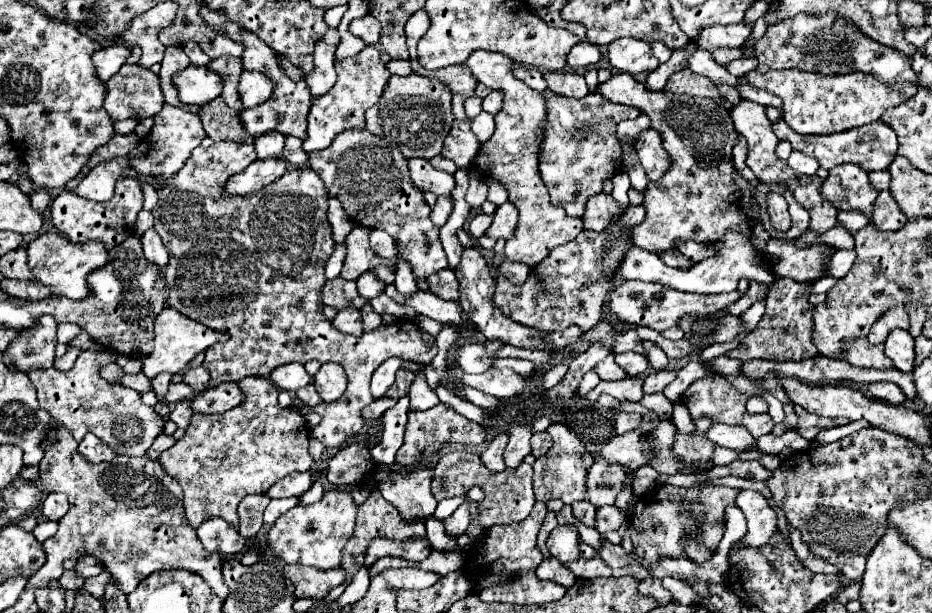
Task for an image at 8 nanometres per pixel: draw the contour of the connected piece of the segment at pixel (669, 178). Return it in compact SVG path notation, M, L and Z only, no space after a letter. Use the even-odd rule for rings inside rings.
M614 74L608 82L598 86L598 94L608 98L610 102L634 106L640 112L648 114L650 126L660 132L662 144L664 144L664 148L668 152L668 158L670 158L668 172L660 180L650 182L646 192L644 192L646 218L636 228L632 228L632 240L636 242L636 246L646 248L650 252L662 252L662 250L674 248L676 240L694 240L694 242L714 244L716 240L720 240L720 236L724 236L726 230L736 230L744 236L752 236L752 228L758 222L776 240L796 240L808 230L810 214L806 212L806 208L802 208L794 200L788 186L784 186L784 184L762 184L762 182L754 186L738 174L738 170L734 168L734 162L732 162L732 148L738 144L738 132L732 124L730 112L722 104L714 102L712 98L690 96L690 94L672 94L672 92L666 92L666 90L648 92L648 88L644 88L644 84L638 82L632 74ZM768 192L782 192L788 200L788 211L792 216L792 228L786 234L774 230L772 224L770 224L770 218L768 218L768 212L766 212L766 194ZM752 200L758 202L758 220L756 220L756 214L752 212Z

